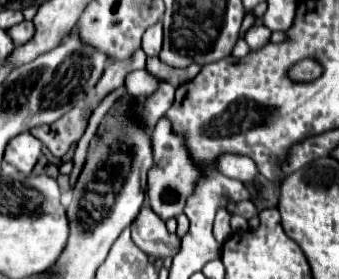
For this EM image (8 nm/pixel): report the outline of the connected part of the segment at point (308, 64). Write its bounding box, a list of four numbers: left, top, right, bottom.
[287,59,323,83]

